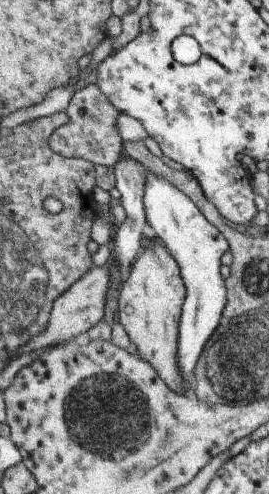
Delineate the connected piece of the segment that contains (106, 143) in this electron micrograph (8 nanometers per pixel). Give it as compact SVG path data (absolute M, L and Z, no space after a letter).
M88 84L84 89L73 93L66 113L70 123L58 127L52 133L50 147L64 157L82 157L94 165L114 166L125 151L122 137L118 133L120 111L108 101L108 97L98 89L98 85Z

